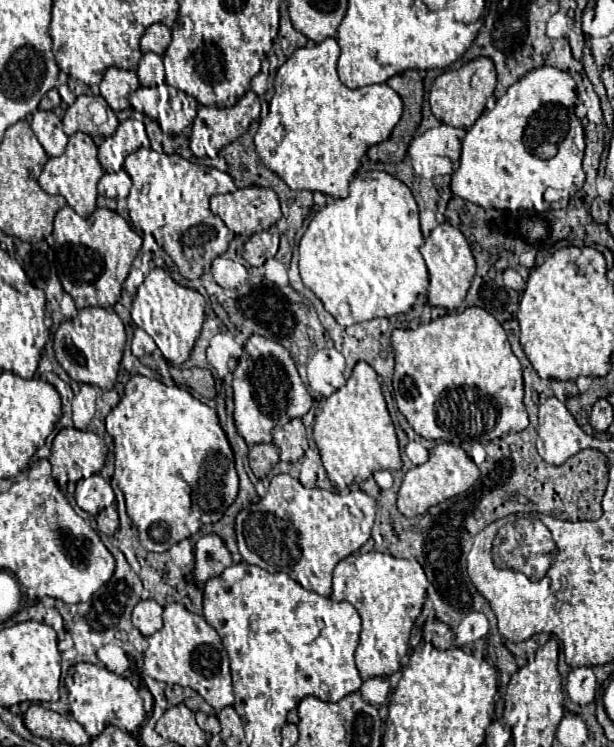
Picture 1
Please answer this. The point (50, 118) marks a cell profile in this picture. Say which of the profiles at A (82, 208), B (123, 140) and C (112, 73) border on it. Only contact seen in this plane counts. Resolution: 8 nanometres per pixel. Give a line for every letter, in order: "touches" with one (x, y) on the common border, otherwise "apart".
A: touches (64, 149)
B: apart
C: apart

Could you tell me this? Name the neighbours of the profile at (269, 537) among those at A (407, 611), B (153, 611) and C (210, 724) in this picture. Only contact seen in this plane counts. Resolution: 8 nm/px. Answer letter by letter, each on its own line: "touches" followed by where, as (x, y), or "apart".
A: touches (334, 569)
B: apart
C: apart

